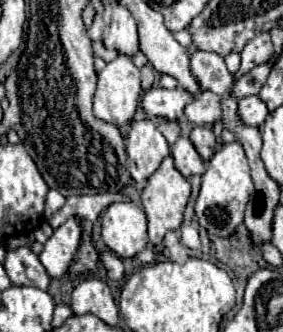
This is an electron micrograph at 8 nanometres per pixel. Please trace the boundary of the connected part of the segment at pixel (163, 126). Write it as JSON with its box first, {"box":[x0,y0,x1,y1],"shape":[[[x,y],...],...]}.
{"box":[159,121,181,145],"shape":[[[159,121],[159,131],[163,133],[163,137],[167,139],[167,143],[169,145],[173,145],[175,143],[175,139],[179,137],[179,133],[181,133],[181,127],[179,127],[179,123],[177,121]]]}

